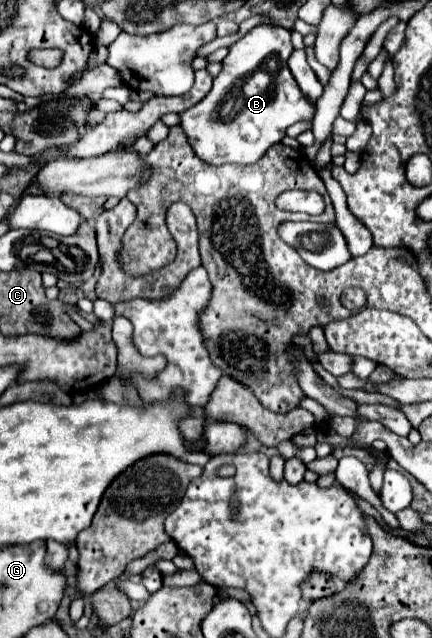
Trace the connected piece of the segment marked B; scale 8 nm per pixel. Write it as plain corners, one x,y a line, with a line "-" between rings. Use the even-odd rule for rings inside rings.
257,25
231,45
209,95
179,115
179,127
185,129
189,145
201,161
209,165
257,163
271,145
285,137
287,127
313,119
315,105
305,99
287,67
291,53
291,31
275,25

